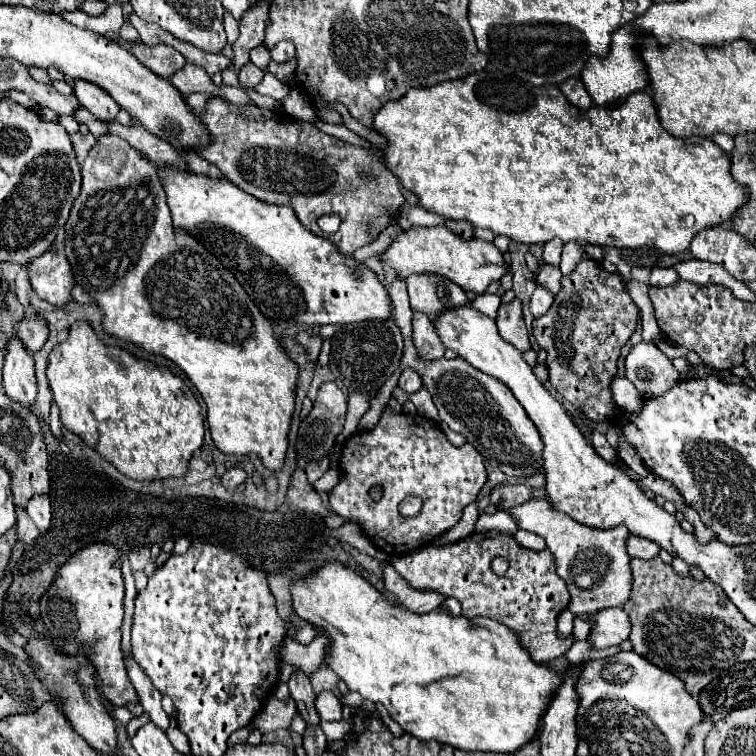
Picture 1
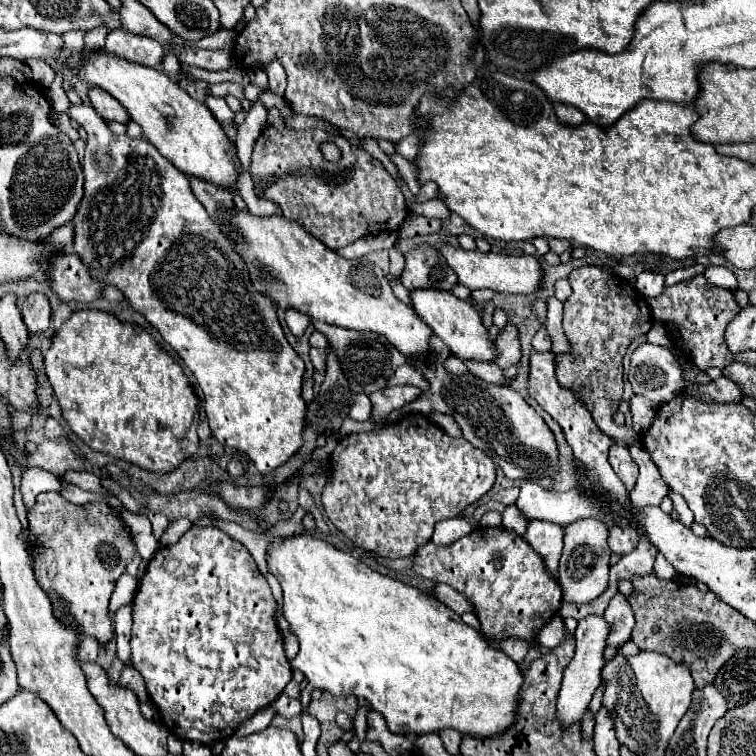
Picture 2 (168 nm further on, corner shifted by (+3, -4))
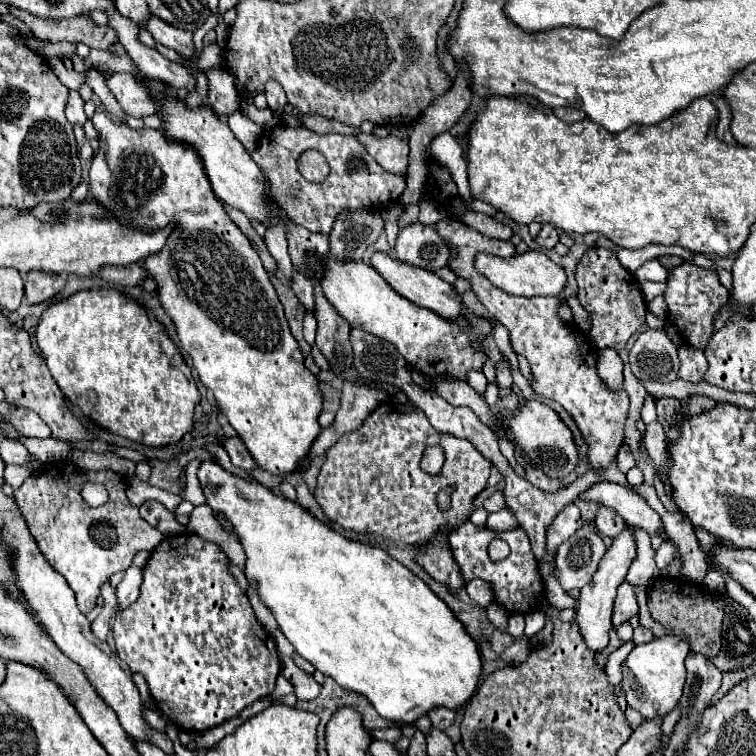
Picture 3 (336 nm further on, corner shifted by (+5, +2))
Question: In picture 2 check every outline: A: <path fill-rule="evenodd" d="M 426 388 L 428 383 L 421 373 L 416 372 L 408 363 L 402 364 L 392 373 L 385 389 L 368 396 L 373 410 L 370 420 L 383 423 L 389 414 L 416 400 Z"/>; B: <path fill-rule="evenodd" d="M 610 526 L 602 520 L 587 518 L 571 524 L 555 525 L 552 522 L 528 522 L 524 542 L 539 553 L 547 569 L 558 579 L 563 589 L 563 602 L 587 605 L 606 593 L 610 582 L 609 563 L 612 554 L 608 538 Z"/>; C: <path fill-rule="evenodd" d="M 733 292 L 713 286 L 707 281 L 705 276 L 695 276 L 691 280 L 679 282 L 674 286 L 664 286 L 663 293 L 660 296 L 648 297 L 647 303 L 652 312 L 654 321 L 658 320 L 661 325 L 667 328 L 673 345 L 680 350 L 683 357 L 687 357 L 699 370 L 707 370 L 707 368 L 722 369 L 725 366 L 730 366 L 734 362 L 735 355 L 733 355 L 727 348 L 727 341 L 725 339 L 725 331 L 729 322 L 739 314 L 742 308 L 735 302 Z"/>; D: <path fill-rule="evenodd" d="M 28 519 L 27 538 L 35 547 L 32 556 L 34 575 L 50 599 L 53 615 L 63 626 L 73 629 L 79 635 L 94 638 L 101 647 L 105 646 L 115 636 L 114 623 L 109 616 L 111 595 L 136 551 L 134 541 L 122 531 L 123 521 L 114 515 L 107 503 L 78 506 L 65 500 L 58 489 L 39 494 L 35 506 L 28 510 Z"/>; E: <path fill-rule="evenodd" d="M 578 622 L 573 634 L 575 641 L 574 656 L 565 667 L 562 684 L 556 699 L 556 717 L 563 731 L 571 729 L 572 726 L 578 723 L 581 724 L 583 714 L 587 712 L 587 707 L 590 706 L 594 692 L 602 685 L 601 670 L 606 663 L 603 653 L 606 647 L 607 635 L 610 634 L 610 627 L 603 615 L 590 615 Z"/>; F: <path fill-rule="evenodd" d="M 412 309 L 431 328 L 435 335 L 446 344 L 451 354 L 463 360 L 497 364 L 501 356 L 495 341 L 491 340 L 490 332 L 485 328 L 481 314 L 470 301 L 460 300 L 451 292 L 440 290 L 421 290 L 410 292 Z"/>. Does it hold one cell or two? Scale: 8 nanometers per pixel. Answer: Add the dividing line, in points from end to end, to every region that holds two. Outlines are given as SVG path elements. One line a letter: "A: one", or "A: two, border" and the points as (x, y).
A: two, border (386, 387), (395, 384), (412, 384), (421, 390)
B: two, border (562, 525), (563, 545), (557, 562), (558, 578)
C: one
D: one
E: one
F: one

